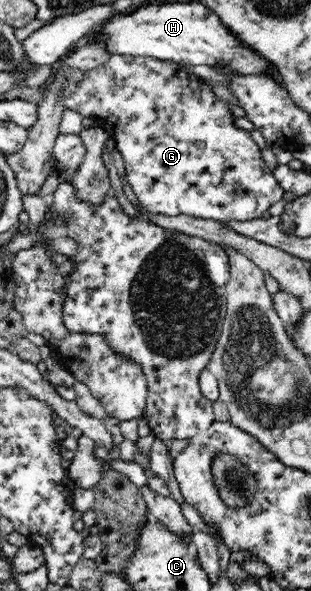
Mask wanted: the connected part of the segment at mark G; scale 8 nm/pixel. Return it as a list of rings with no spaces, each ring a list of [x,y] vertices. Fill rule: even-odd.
[[[113,54],[99,67],[84,72],[78,83],[69,79],[57,93],[63,107],[92,118],[114,140],[127,170],[128,183],[148,213],[169,218],[190,215],[222,224],[246,222],[261,218],[283,197],[284,189],[261,157],[251,132],[235,127],[233,113],[213,93],[213,87],[177,62]]]

